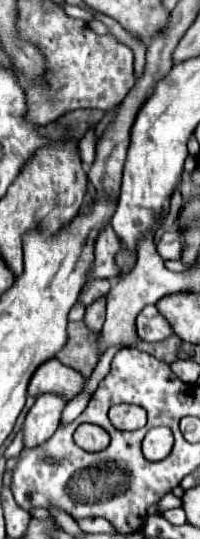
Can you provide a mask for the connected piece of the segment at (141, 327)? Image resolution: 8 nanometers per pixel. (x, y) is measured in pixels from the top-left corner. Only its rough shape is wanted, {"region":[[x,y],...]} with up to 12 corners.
{"region":[[156,306],[136,318],[138,336],[158,342],[172,334]]}

